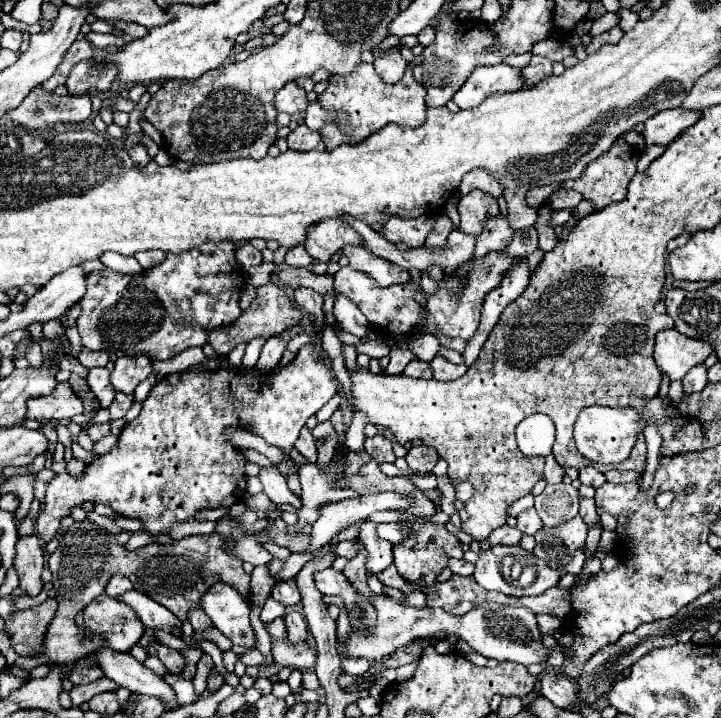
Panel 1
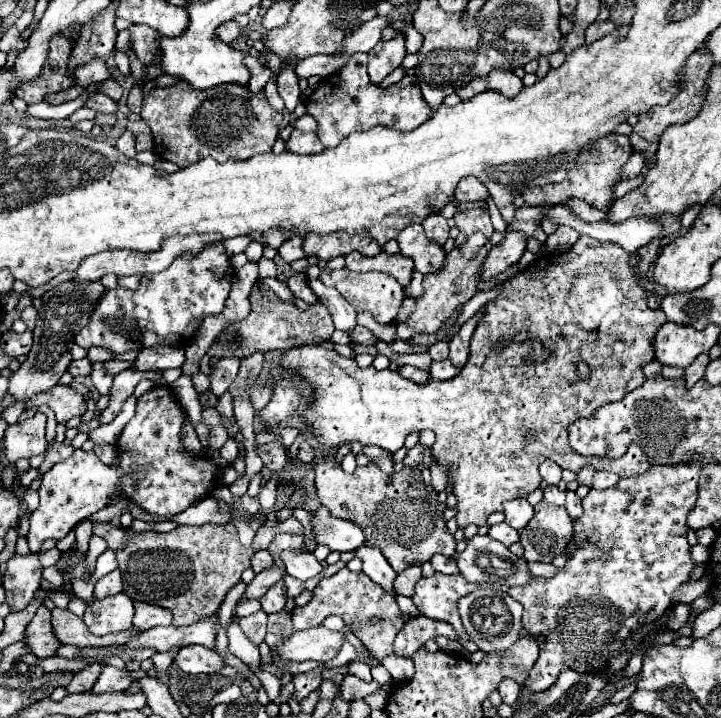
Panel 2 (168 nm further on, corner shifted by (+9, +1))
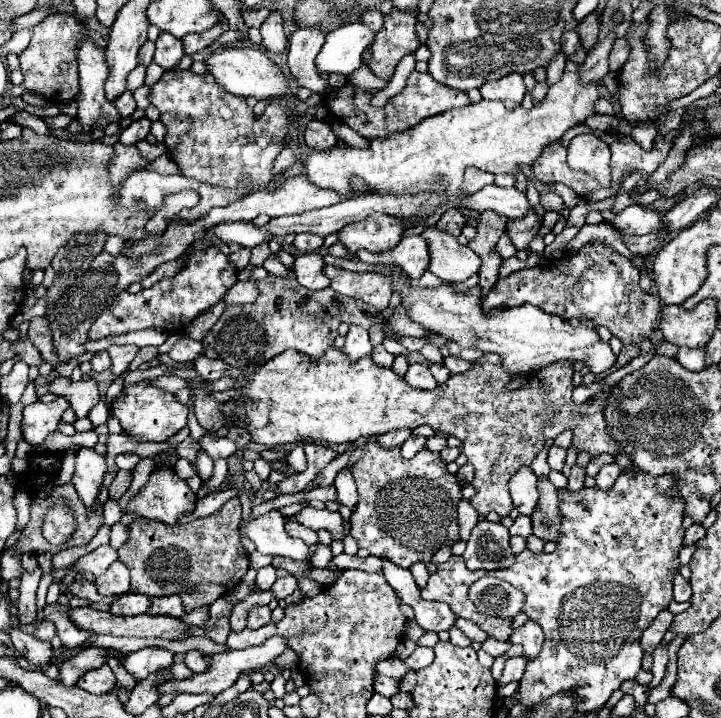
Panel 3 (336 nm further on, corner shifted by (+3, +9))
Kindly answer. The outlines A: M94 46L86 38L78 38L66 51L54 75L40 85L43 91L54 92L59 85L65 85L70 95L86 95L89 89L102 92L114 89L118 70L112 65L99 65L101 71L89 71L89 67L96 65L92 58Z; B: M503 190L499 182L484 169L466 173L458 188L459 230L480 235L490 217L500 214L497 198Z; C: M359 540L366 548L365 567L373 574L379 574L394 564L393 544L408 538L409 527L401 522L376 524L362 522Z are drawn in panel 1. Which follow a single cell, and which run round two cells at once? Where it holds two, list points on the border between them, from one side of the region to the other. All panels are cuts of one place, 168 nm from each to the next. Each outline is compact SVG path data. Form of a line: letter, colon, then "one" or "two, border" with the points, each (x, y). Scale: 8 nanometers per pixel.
A: two, border (91, 58), (80, 60), (68, 73), (64, 84)
B: two, border (458, 197), (471, 190), (478, 189), (496, 199)
C: two, border (376, 524), (376, 533), (392, 544)

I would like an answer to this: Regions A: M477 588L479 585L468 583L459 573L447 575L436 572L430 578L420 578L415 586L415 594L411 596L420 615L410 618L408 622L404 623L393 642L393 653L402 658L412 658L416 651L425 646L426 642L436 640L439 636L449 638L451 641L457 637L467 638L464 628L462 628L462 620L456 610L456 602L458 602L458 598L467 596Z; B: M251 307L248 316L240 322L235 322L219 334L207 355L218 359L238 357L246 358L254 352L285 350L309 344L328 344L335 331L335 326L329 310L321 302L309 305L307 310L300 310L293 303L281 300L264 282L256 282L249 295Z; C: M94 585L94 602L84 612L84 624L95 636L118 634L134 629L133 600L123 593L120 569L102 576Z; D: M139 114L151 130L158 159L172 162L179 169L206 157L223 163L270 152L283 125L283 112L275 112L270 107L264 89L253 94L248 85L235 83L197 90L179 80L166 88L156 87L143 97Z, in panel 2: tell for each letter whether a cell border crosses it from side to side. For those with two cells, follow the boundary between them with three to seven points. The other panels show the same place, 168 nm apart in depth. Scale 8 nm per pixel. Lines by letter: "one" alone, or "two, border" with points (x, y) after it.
A: two, border (420, 615), (446, 621), (453, 627), (457, 636)
B: one
C: two, border (122, 592), (119, 591), (112, 595), (94, 599)
D: one

